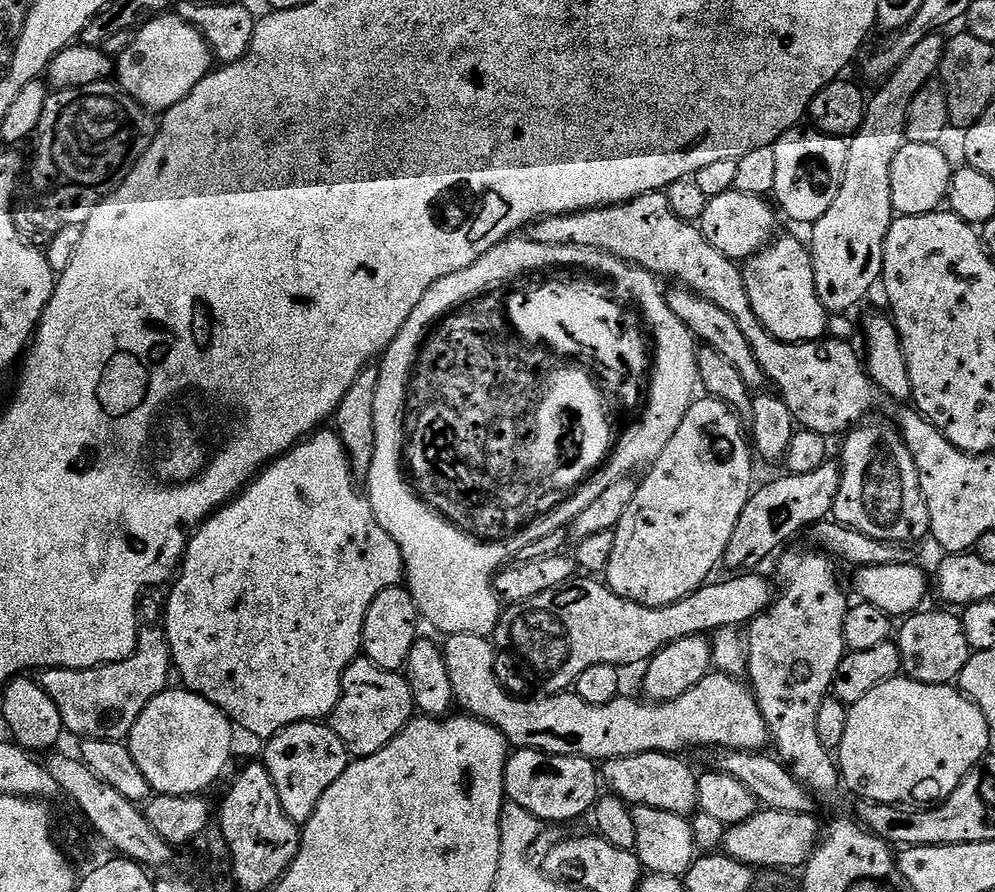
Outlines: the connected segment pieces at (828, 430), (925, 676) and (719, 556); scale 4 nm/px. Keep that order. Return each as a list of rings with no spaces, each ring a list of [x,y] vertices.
[[[647,192],[638,198],[628,200],[625,204],[611,204],[608,208],[587,208],[584,212],[572,212],[568,216],[544,216],[541,220],[533,220],[526,229],[526,239],[550,246],[582,246],[590,250],[602,250],[612,256],[622,258],[627,264],[636,264],[647,272],[661,278],[669,276],[672,282],[679,282],[683,287],[694,290],[702,298],[714,302],[714,306],[726,310],[734,322],[746,334],[746,342],[754,350],[754,358],[762,366],[769,385],[773,384],[775,391],[786,406],[790,406],[790,414],[796,419],[797,425],[805,432],[816,432],[825,438],[839,437],[847,433],[853,426],[861,423],[869,415],[868,412],[876,404],[877,389],[868,377],[861,357],[851,347],[851,343],[831,338],[810,340],[807,344],[786,344],[775,340],[760,324],[760,319],[748,305],[746,282],[741,265],[737,261],[726,258],[700,233],[695,223],[678,218],[674,210],[670,210],[670,202],[664,192]]]
[[[921,610],[905,619],[899,625],[898,647],[900,649],[900,667],[909,680],[923,684],[952,684],[959,681],[968,657],[973,651],[966,642],[963,619],[955,611],[927,612]]]
[[[705,395],[692,401],[682,426],[670,438],[670,446],[647,469],[648,477],[639,481],[634,502],[614,530],[614,550],[606,569],[606,583],[614,594],[651,608],[665,608],[709,583],[712,571],[721,567],[730,534],[754,491],[752,460],[754,452],[746,439],[741,417],[726,402]]]

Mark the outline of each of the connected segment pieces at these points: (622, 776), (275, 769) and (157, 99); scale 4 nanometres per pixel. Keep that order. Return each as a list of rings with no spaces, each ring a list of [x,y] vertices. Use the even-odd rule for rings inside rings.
[[[643,752],[637,756],[623,756],[602,764],[602,784],[629,806],[666,810],[685,818],[697,811],[698,776],[690,765],[676,754]]]
[[[324,722],[291,724],[283,728],[267,741],[262,763],[268,769],[274,782],[274,790],[278,790],[278,802],[282,802],[282,810],[298,826],[307,824],[314,810],[318,810],[318,802],[322,802],[322,794],[342,778],[348,769],[350,753],[348,747],[334,734],[331,727]]]
[[[179,14],[156,16],[135,33],[136,41],[115,61],[114,76],[141,109],[167,110],[182,102],[194,86],[208,75],[213,56],[208,51],[204,36],[193,24],[187,24]],[[120,79],[120,80],[119,80]],[[137,100],[137,101],[136,101]]]

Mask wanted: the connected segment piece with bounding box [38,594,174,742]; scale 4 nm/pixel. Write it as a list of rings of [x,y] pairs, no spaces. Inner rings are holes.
[[[145,594],[140,598],[136,610],[136,649],[130,658],[100,668],[46,668],[39,673],[38,682],[50,694],[54,706],[58,706],[58,714],[62,714],[69,733],[84,740],[127,741],[142,710],[169,687],[168,679],[174,676],[172,651],[164,629],[164,609],[161,601],[152,596],[155,595]]]

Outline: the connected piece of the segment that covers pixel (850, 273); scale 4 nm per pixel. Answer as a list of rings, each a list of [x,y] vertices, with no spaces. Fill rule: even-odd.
[[[932,33],[918,42],[910,54],[903,59],[891,75],[877,88],[876,94],[869,97],[865,105],[862,126],[849,139],[846,170],[843,171],[842,182],[838,190],[838,198],[830,202],[830,210],[822,214],[816,223],[811,225],[812,240],[810,251],[812,254],[812,269],[814,270],[814,286],[822,306],[829,313],[851,313],[855,304],[860,304],[868,296],[872,287],[877,287],[882,276],[882,262],[884,261],[884,239],[890,230],[894,213],[892,210],[892,191],[890,190],[890,170],[894,156],[906,142],[906,118],[909,116],[910,103],[922,86],[933,79],[944,57],[945,37],[939,33]]]

